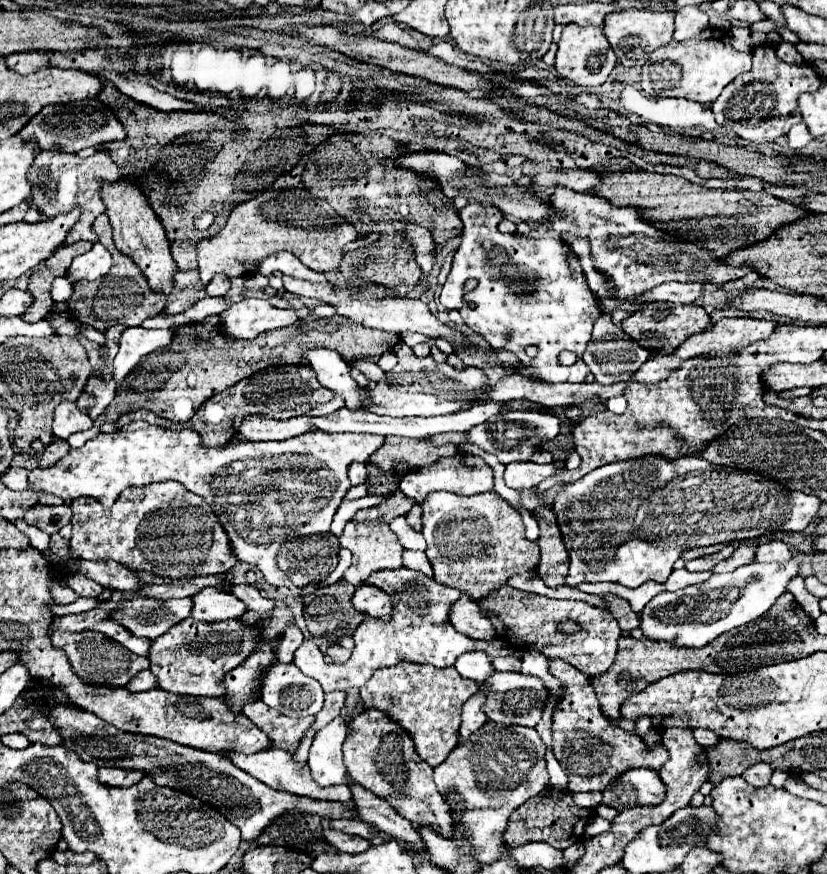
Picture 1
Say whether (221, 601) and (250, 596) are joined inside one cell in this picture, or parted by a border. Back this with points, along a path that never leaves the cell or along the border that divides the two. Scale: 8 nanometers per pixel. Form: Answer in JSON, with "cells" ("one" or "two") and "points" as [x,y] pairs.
{"cells":"two","points":[[230,591],[231,594],[234,594],[246,606],[246,613],[244,613],[242,617],[238,619]]}

